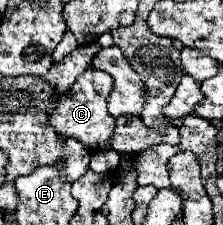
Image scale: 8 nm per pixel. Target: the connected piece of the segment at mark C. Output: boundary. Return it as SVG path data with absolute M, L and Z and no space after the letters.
M87 70L87 74L81 74L71 90L67 94L61 94L59 106L53 110L49 118L49 126L57 130L63 138L75 138L79 140L89 152L101 152L109 150L109 140L115 130L115 118L107 112L107 96L113 90L113 78L107 72L99 70Z

